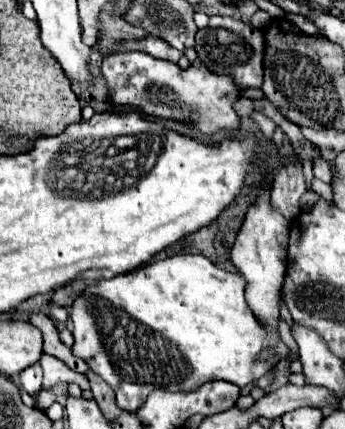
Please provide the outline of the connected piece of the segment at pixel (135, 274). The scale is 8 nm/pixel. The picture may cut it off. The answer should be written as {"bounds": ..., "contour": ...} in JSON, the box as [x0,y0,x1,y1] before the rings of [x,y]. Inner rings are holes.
{"bounds":[71,256,289,412],"contour":[[[173,256],[111,280],[99,280],[97,286],[89,286],[75,300],[71,320],[75,336],[73,354],[83,358],[115,390],[117,406],[127,412],[135,412],[153,390],[189,392],[211,380],[229,380],[243,388],[273,370],[277,362],[289,358],[289,348],[281,338],[273,338],[249,310],[245,302],[245,278],[217,268],[205,256]],[[261,350],[273,350],[273,358],[259,360]]]}

